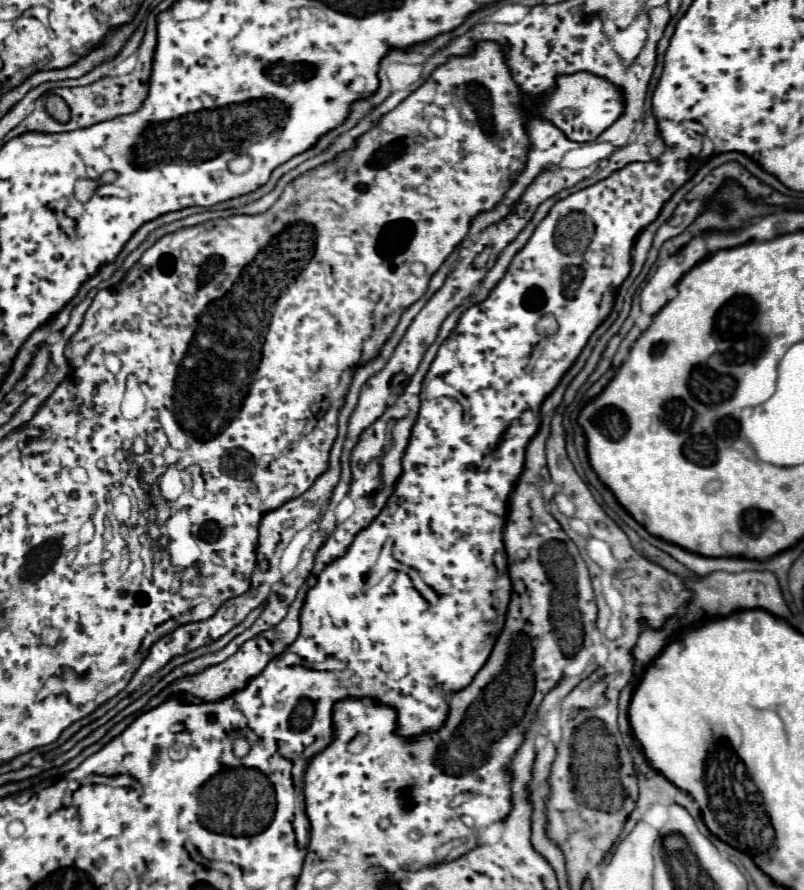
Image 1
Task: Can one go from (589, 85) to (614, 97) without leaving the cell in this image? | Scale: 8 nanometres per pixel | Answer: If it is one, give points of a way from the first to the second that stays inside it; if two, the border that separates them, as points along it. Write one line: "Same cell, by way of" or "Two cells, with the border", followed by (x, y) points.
Same cell, by way of (602, 93)

